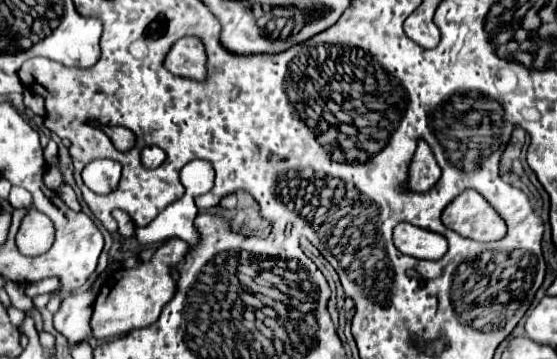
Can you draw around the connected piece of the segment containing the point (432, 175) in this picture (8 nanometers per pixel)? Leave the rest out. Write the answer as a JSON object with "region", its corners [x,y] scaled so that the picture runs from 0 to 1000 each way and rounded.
{"region":[[[750,390],[747,429],[736,451],[736,529],[768,535],[790,496],[790,462],[761,390]]]}

